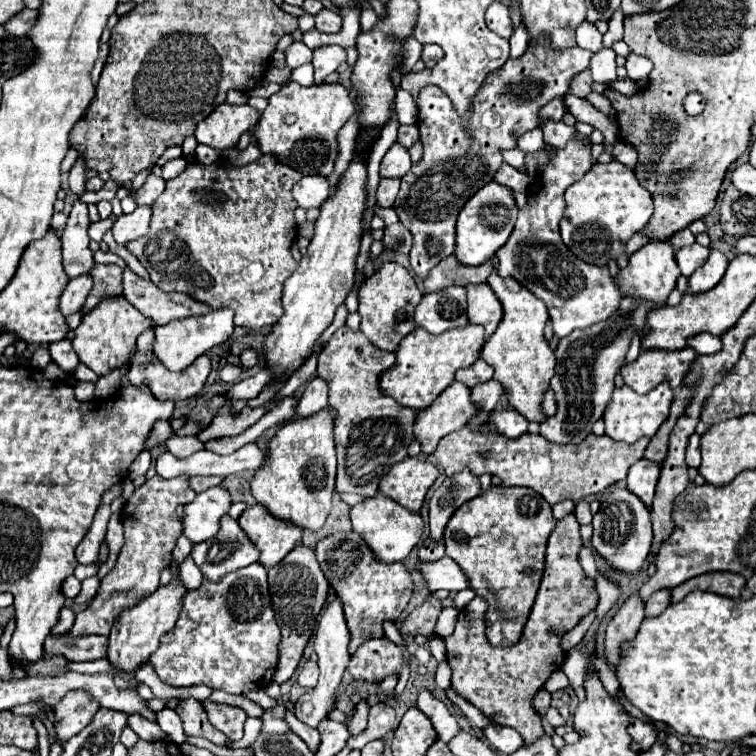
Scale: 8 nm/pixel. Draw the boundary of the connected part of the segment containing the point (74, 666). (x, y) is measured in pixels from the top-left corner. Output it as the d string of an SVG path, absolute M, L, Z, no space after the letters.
M107 658L103 660L93 660L93 662L69 662L67 670L71 672L81 672L81 674L95 674L95 672L111 672L117 676L113 666L109 666Z

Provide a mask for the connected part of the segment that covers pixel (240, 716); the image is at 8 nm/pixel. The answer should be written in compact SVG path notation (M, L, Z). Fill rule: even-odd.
M203 700L201 702L209 722L219 728L227 738L231 740L241 740L243 738L243 724L247 720L245 710L241 710L239 706L229 706L229 704L217 704L211 700Z

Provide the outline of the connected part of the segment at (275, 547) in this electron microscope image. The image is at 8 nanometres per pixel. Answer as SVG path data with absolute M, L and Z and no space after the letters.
M261 504L247 508L239 516L239 524L249 536L249 540L261 550L259 562L265 568L279 564L299 542L303 530L287 520L279 520L269 510L263 510Z

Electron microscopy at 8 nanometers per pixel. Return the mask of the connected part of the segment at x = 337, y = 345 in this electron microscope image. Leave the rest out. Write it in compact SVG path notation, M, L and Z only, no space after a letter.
M341 326L329 340L329 344L319 354L319 366L317 376L325 378L329 384L329 406L337 412L335 420L335 446L337 446L337 492L355 492L359 496L373 496L377 494L381 478L391 470L393 464L401 462L407 456L407 446L413 440L413 422L415 422L415 410L401 406L393 398L387 398L381 394L379 378L381 374L395 364L395 354L377 350L375 346L369 346L369 340L365 334L349 330L347 326Z

